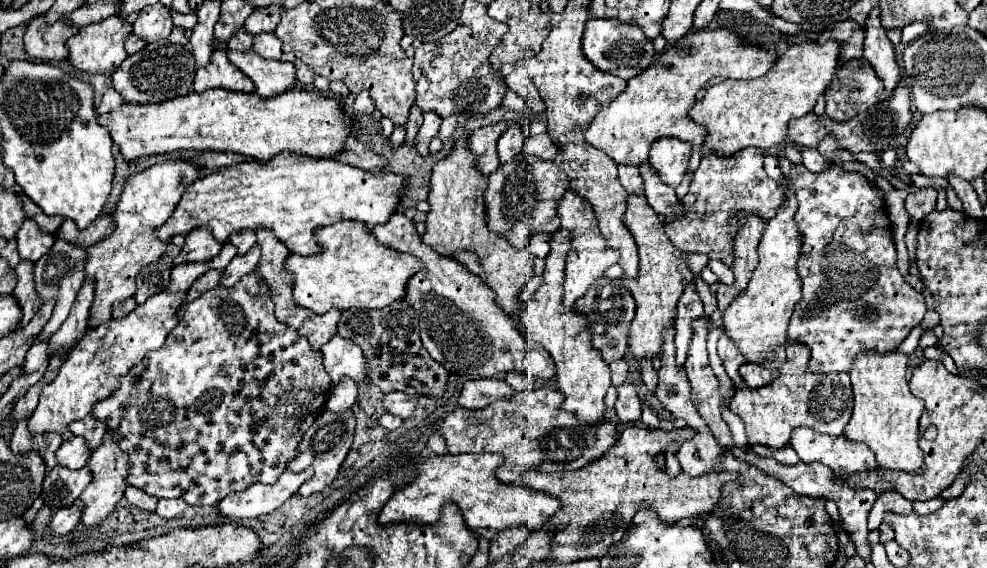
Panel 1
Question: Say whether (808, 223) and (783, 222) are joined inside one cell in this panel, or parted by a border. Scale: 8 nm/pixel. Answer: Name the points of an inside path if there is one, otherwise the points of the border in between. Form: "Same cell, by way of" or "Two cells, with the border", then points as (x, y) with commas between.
Two cells, with the border (785, 178), (792, 182), (794, 195), (798, 202), (794, 221), (802, 234), (800, 258), (796, 263), (797, 274), (800, 278)

